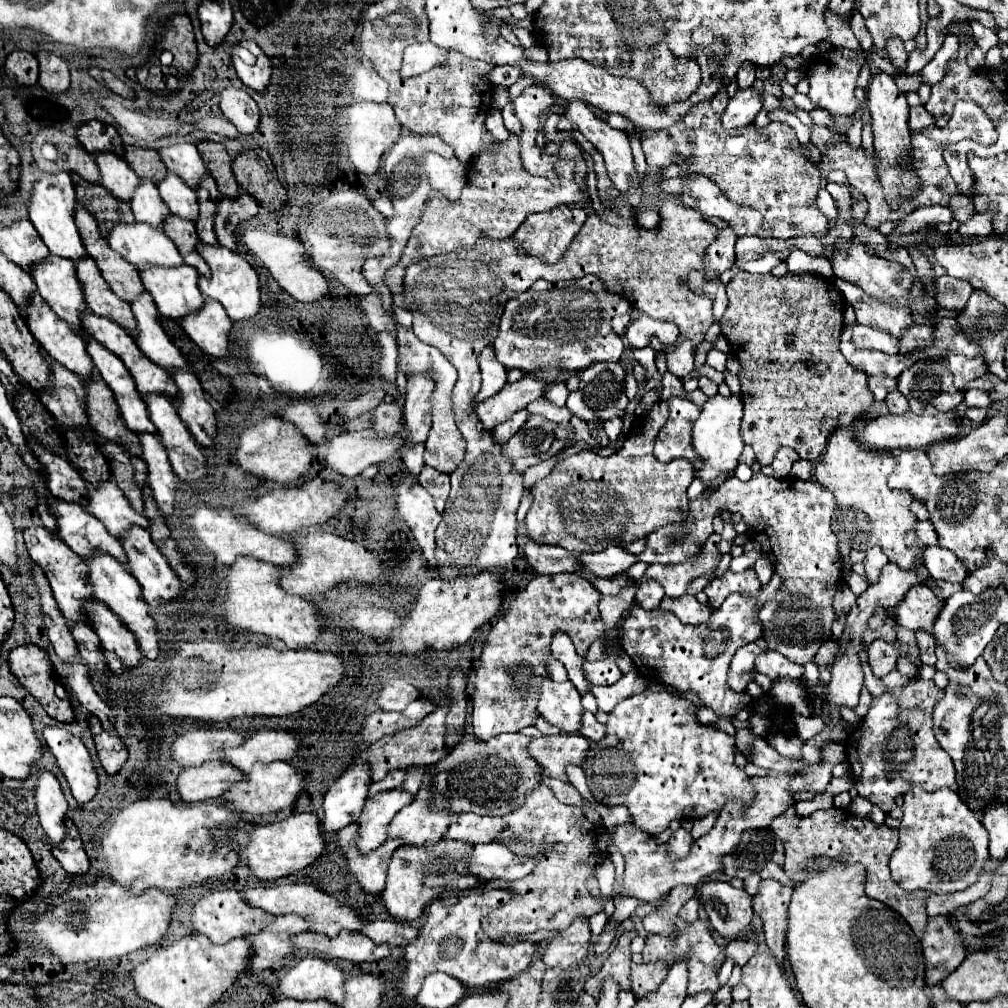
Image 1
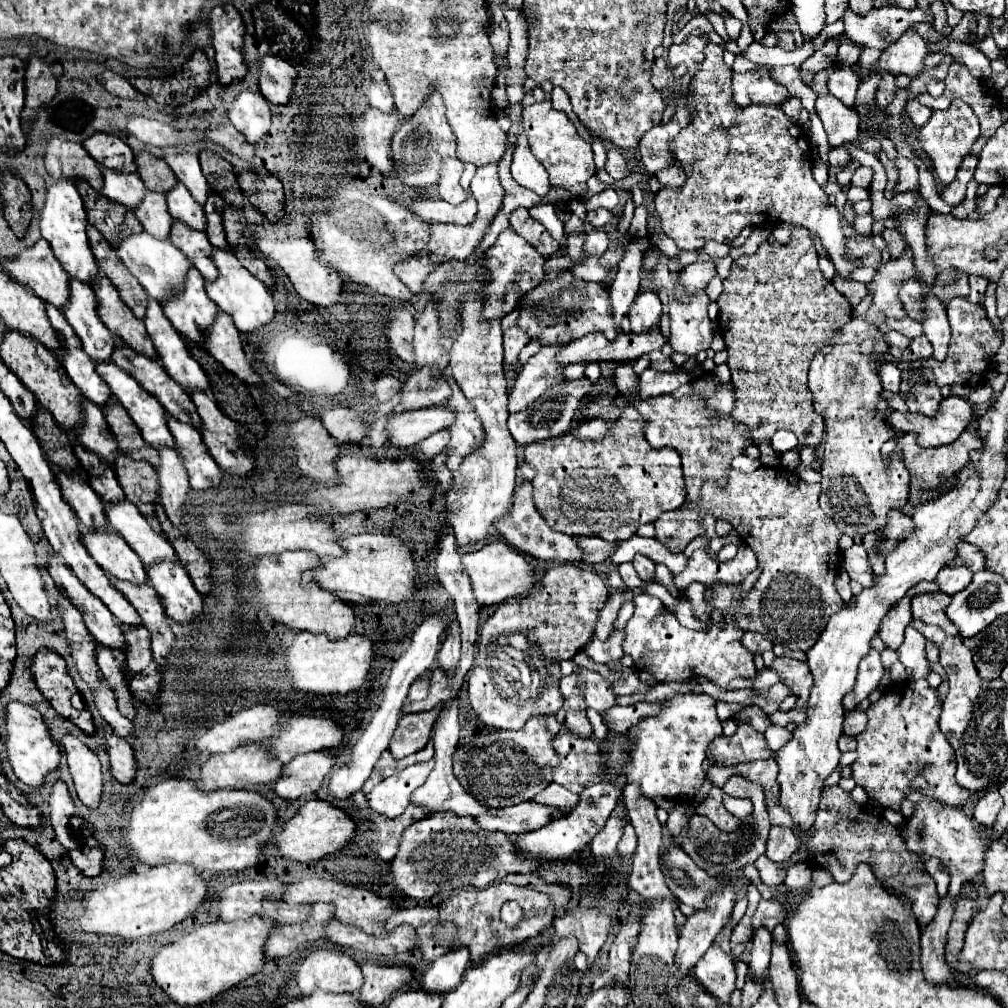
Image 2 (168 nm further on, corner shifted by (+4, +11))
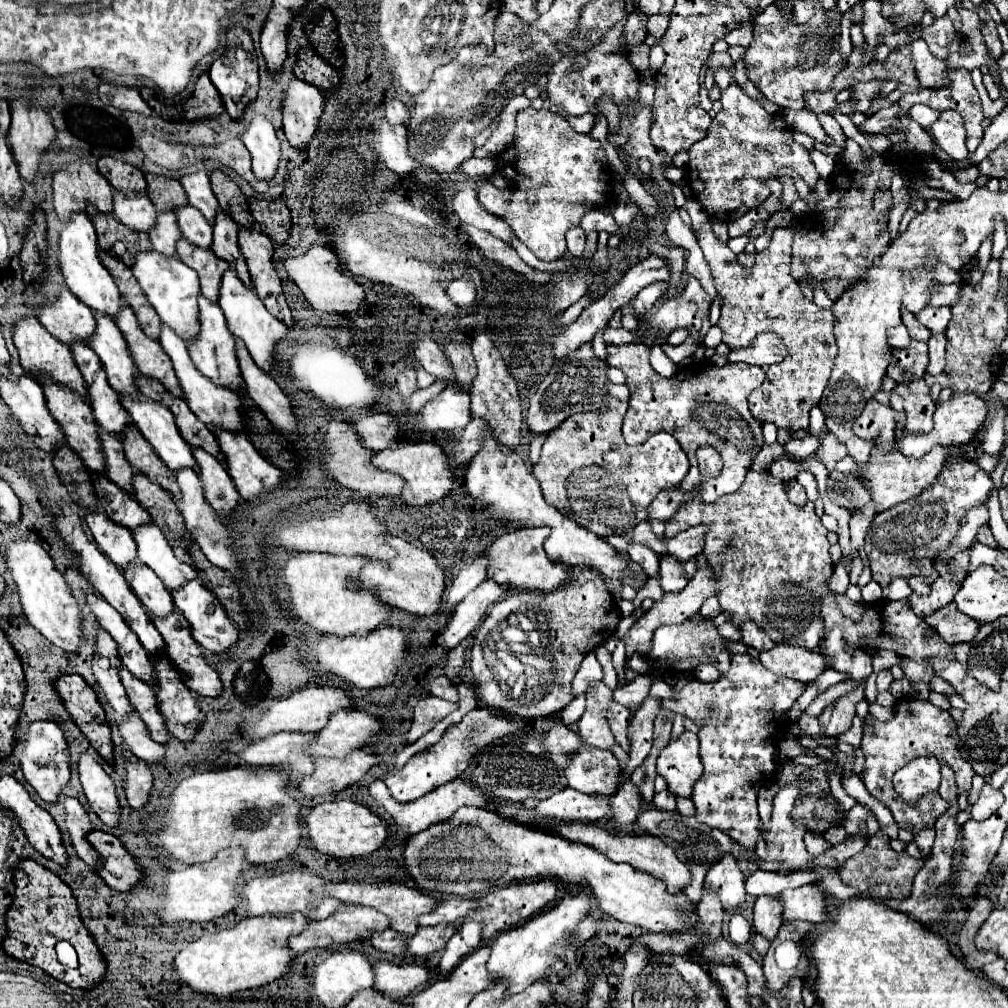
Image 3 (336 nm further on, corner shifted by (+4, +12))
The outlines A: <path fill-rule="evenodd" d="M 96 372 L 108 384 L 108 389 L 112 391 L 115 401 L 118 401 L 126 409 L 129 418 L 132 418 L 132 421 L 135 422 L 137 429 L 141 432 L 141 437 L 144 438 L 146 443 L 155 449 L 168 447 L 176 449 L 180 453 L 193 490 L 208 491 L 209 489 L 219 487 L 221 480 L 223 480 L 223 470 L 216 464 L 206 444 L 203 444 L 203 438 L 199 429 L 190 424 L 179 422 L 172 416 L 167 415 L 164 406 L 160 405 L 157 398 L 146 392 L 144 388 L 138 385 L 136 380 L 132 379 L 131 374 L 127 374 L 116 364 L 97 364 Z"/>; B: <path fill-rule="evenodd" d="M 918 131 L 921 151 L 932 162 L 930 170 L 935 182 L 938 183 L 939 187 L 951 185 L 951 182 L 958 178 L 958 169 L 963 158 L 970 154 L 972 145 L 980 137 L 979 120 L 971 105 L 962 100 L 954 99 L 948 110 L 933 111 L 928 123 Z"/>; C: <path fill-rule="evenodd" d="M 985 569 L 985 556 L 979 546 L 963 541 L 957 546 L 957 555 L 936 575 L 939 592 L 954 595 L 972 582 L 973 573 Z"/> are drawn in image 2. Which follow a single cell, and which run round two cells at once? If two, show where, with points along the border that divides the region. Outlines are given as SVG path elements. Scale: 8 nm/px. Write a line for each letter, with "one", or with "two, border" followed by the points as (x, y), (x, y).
A: two, border (168, 415), (167, 428), (173, 437), (176, 448)
B: one
C: two, border (947, 565), (965, 565), (973, 572)

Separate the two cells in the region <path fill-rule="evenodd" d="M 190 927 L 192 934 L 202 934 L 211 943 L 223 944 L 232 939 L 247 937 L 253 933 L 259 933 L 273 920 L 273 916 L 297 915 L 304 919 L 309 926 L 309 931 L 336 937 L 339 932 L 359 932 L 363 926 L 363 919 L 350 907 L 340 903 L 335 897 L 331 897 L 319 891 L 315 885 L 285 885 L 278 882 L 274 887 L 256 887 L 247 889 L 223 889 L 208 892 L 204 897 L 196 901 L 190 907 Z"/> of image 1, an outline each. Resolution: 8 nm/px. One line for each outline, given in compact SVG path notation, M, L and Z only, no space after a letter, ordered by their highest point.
M278 882L274 887L247 889L242 886L239 893L242 900L249 902L252 907L262 909L262 911L272 914L272 916L297 915L307 922L309 931L328 936L328 938L336 937L339 932L343 931L359 932L364 922L355 910L343 905L335 897L319 891L315 885L296 885L296 883L294 885L285 885L284 882Z
M223 886L218 890L208 892L196 901L194 905L191 905L189 913L192 934L202 934L215 944L228 943L232 939L246 938L247 935L259 933L273 920L272 914L252 907L249 902L242 900L238 888L234 891L234 889L223 889Z

